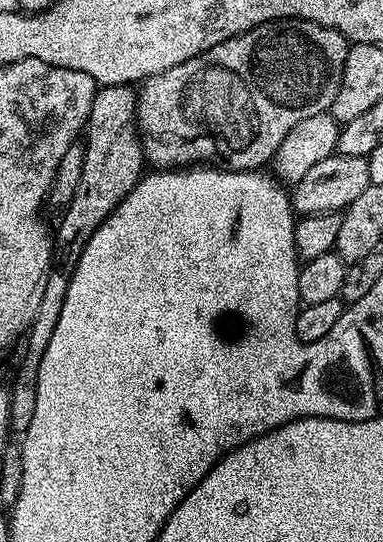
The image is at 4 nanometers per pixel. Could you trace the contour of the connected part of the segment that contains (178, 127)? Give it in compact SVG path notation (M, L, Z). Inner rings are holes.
M274 20L237 34L233 38L213 46L207 52L201 53L197 58L189 58L189 62L185 62L181 66L173 66L161 74L151 76L138 89L135 105L137 131L143 142L144 161L148 165L155 164L151 166L159 170L179 170L184 166L202 165L204 161L214 162L233 172L250 172L270 165L275 159L275 152L281 146L281 142L285 142L285 134L289 134L289 130L293 130L293 126L297 126L297 122L301 122L305 118L313 118L313 114L321 114L330 109L333 98L337 98L337 90L341 90L341 78L345 70L348 47L347 39L329 26L321 26L317 22L308 20Z

